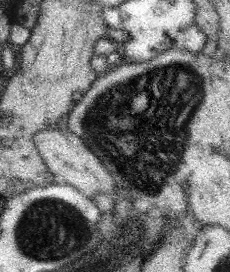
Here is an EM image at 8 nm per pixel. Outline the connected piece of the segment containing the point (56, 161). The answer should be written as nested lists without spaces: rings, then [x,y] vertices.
[[[63,121],[57,126],[48,126],[42,133],[32,137],[35,148],[42,157],[47,171],[54,176],[57,182],[73,186],[80,194],[94,202],[96,194],[115,195],[118,188],[113,183],[113,178],[106,172],[102,163],[94,156],[82,139],[72,135]]]

